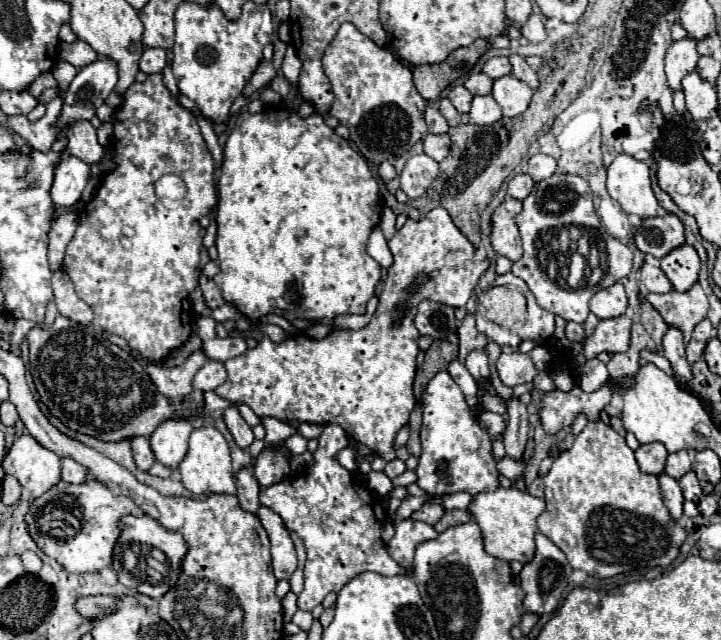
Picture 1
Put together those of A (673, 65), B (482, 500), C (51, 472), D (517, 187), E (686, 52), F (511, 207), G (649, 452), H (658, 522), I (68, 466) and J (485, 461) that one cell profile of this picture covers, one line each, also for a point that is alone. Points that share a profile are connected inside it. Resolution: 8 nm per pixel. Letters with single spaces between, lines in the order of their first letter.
A E
B
C
D
F
G
H
I
J

